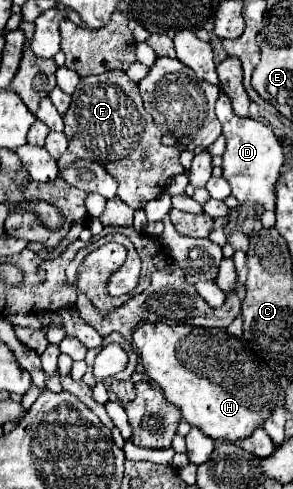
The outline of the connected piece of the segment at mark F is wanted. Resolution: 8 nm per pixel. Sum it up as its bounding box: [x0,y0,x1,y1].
[58,71,184,209]

